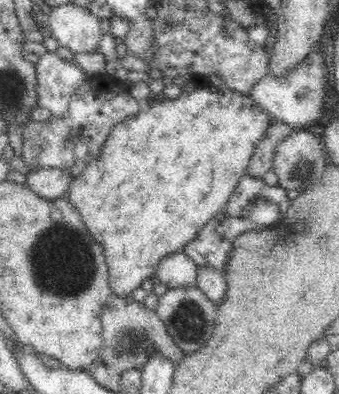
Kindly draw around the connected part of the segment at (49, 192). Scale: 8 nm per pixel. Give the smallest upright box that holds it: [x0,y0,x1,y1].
[27,167,73,200]

